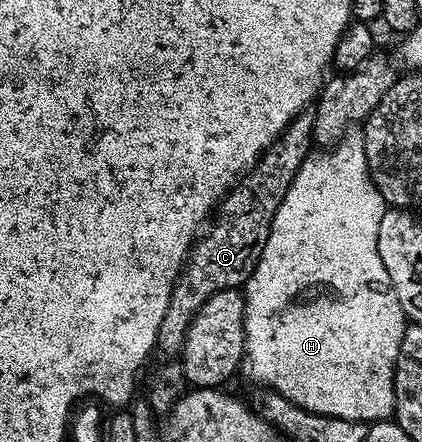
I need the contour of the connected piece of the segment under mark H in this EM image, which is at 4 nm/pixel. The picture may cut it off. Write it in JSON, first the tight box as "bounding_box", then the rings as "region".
{"bounding_box":[242,134,406,422],"region":[[[347,134],[341,139],[323,150],[313,151],[304,159],[302,166],[298,170],[298,174],[294,174],[294,182],[290,182],[290,190],[286,190],[286,198],[282,198],[282,206],[278,206],[278,214],[274,214],[274,222],[270,226],[270,238],[266,238],[266,246],[262,250],[262,254],[258,258],[258,266],[254,270],[254,274],[250,274],[250,278],[242,286],[244,294],[244,329],[246,330],[246,342],[244,343],[244,362],[242,365],[243,375],[248,375],[250,379],[264,390],[271,390],[282,394],[282,398],[286,398],[291,404],[297,404],[299,408],[304,408],[307,412],[314,414],[322,414],[323,416],[333,416],[334,418],[346,418],[347,420],[363,420],[365,422],[375,422],[377,420],[389,419],[395,413],[396,399],[394,398],[394,366],[398,358],[398,346],[402,346],[402,334],[406,327],[406,317],[402,306],[398,302],[398,294],[394,294],[394,286],[390,282],[390,274],[386,274],[386,266],[382,266],[382,258],[378,258],[378,222],[382,222],[382,214],[386,210],[386,205],[382,194],[374,186],[372,176],[368,173],[368,163],[366,162],[366,150],[364,149],[363,135]]]}

